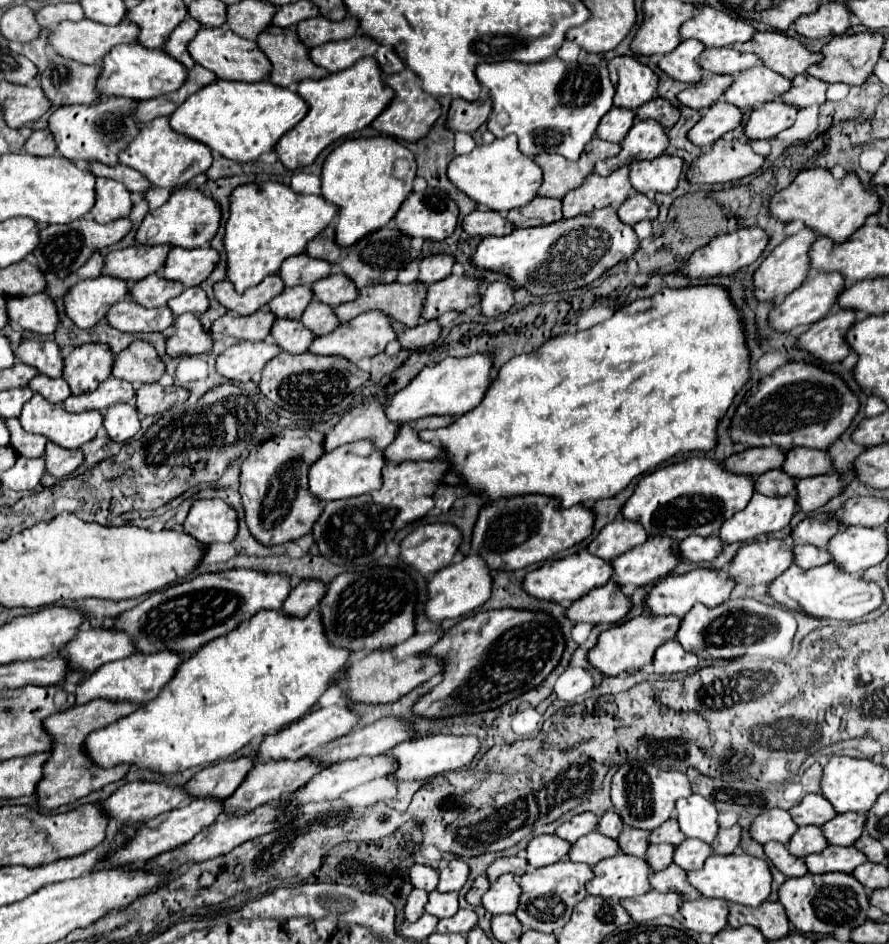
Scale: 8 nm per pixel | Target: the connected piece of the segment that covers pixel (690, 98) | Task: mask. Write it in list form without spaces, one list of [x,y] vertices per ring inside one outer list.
[[[709,74],[703,80],[699,80],[695,86],[689,86],[687,90],[679,92],[679,102],[695,108],[695,110],[707,110],[711,104],[715,104],[725,90],[733,84],[733,76],[715,76]]]

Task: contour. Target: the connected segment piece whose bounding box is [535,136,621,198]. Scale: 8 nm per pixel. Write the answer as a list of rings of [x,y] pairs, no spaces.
[[[595,136],[577,162],[571,162],[559,154],[537,156],[535,162],[543,168],[543,186],[539,188],[539,196],[563,198],[569,190],[575,190],[587,180],[587,176],[593,174],[593,166],[597,160],[611,158],[619,154],[619,150],[619,144],[611,144]]]

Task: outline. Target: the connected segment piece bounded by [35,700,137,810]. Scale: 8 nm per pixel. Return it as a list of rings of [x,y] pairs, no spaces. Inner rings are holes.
[[[95,700],[83,706],[73,706],[65,712],[57,712],[53,716],[49,716],[47,720],[43,720],[43,728],[47,730],[47,734],[53,738],[53,748],[51,748],[51,756],[43,766],[43,778],[35,788],[35,796],[37,796],[37,804],[43,810],[55,810],[63,804],[71,804],[83,796],[87,796],[89,792],[101,790],[103,786],[121,780],[129,766],[115,766],[115,768],[95,768],[95,764],[83,754],[83,740],[91,730],[99,730],[111,722],[115,722],[117,718],[123,718],[127,714],[131,714],[133,710],[137,710],[137,706],[127,706],[119,702],[119,706],[115,706],[115,702],[103,702],[103,700]]]

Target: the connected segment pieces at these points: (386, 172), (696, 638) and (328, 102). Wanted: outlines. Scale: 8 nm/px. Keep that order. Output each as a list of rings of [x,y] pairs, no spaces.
[[[391,136],[351,138],[341,142],[327,156],[321,174],[323,198],[341,206],[335,226],[335,240],[343,246],[351,246],[367,234],[387,226],[403,200],[411,194],[415,170],[415,156]]]
[[[729,598],[717,608],[707,606],[693,606],[691,614],[683,618],[681,628],[677,632],[677,640],[687,652],[697,654],[699,658],[739,658],[739,656],[755,656],[755,658],[785,658],[791,650],[791,640],[797,630],[797,622],[793,618],[793,612],[785,610],[783,606],[769,606],[753,598]]]
[[[371,56],[361,58],[355,66],[329,74],[321,80],[301,80],[297,92],[309,104],[309,112],[275,146],[279,160],[291,170],[313,164],[323,148],[339,138],[367,128],[391,104],[391,98],[395,98],[395,90],[383,82],[383,72]]]

